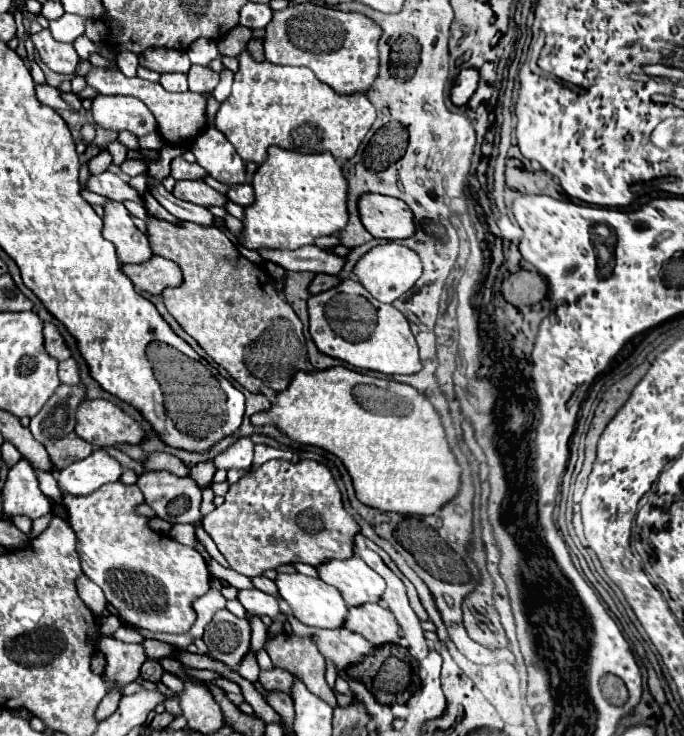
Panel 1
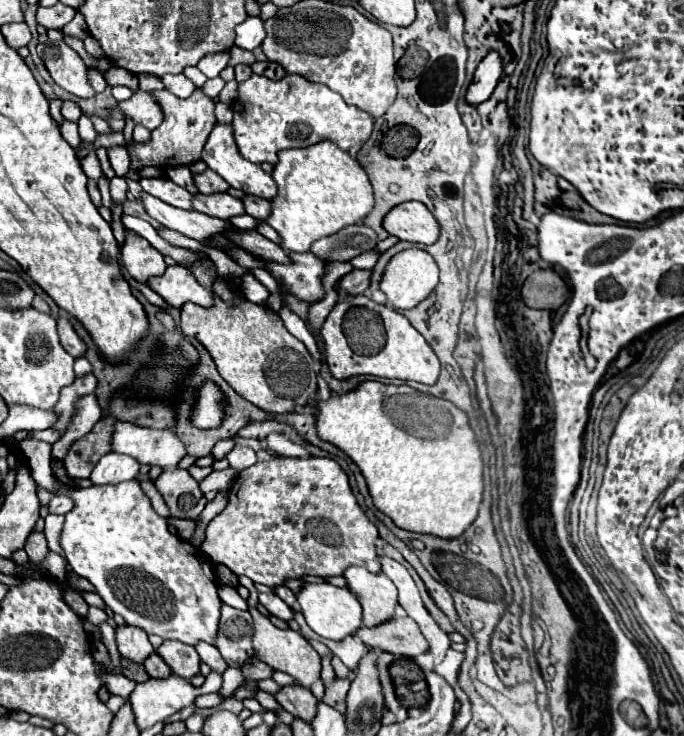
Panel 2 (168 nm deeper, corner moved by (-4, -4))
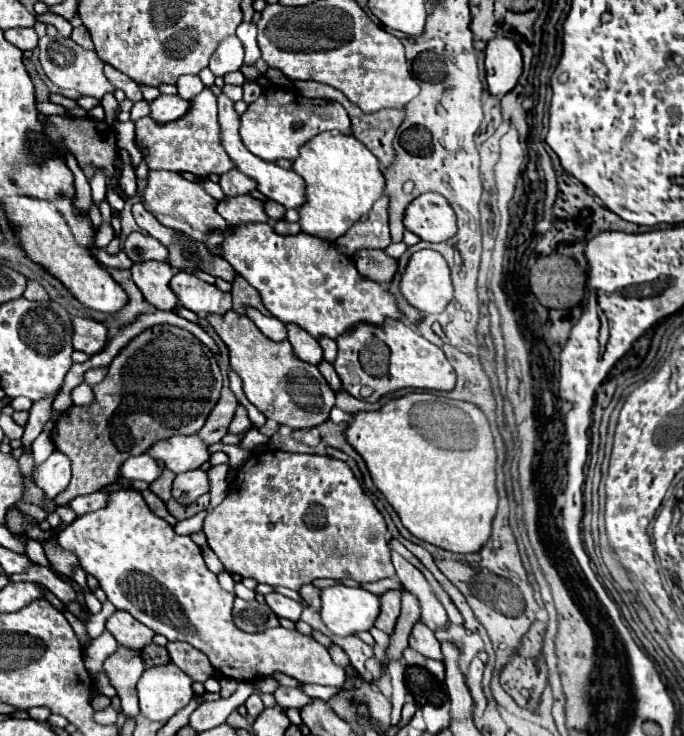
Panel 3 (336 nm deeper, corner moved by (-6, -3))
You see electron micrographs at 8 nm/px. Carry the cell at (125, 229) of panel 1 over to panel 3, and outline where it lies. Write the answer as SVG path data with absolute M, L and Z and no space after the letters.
M138 261L132 265L132 279L142 291L144 299L158 309L172 311L178 303L174 291L168 287L172 279L172 267L160 261Z

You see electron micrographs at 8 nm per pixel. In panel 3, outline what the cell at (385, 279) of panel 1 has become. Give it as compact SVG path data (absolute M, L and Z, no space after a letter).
M432 249L416 251L400 279L402 297L422 313L440 313L452 299L450 269Z

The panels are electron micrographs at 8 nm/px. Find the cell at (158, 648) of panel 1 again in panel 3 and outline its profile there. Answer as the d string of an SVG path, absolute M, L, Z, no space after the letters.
M168 643L166 645L170 653L170 661L182 669L192 681L204 683L208 677L212 677L214 667L210 665L208 657L202 655L198 649L194 649L188 643Z

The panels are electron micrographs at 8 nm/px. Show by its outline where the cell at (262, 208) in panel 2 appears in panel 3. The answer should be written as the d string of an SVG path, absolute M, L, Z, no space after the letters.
M270 199L264 203L264 209L266 209L266 215L270 219L274 219L274 221L280 221L284 217L284 213L286 213L284 205L278 205L276 201L270 201Z

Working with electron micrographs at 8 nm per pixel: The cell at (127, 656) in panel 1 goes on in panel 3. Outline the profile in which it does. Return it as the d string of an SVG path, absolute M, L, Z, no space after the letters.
M116 611L106 621L106 629L114 635L118 645L134 651L142 651L148 643L152 643L154 637L152 629L148 629L140 621L134 621L134 617L130 617L130 613L126 611Z

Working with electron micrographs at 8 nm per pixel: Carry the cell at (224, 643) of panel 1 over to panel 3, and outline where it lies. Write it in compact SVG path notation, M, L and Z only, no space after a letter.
M234 601L234 623L246 633L260 633L268 627L278 627L276 613L266 605L258 601Z

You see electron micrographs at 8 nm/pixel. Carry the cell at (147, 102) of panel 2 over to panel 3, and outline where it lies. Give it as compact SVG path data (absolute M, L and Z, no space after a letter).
M160 95L154 101L148 101L148 105L150 105L150 117L158 123L176 121L188 109L188 101L182 99L180 95Z

